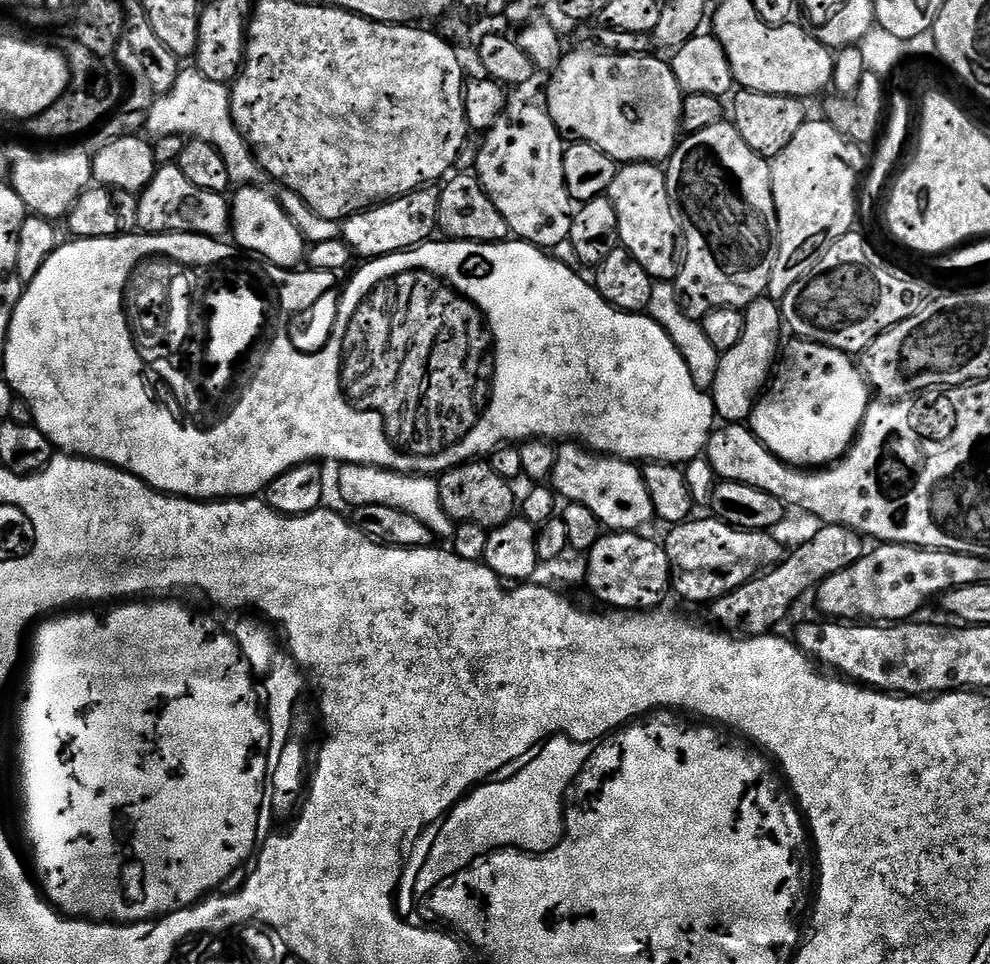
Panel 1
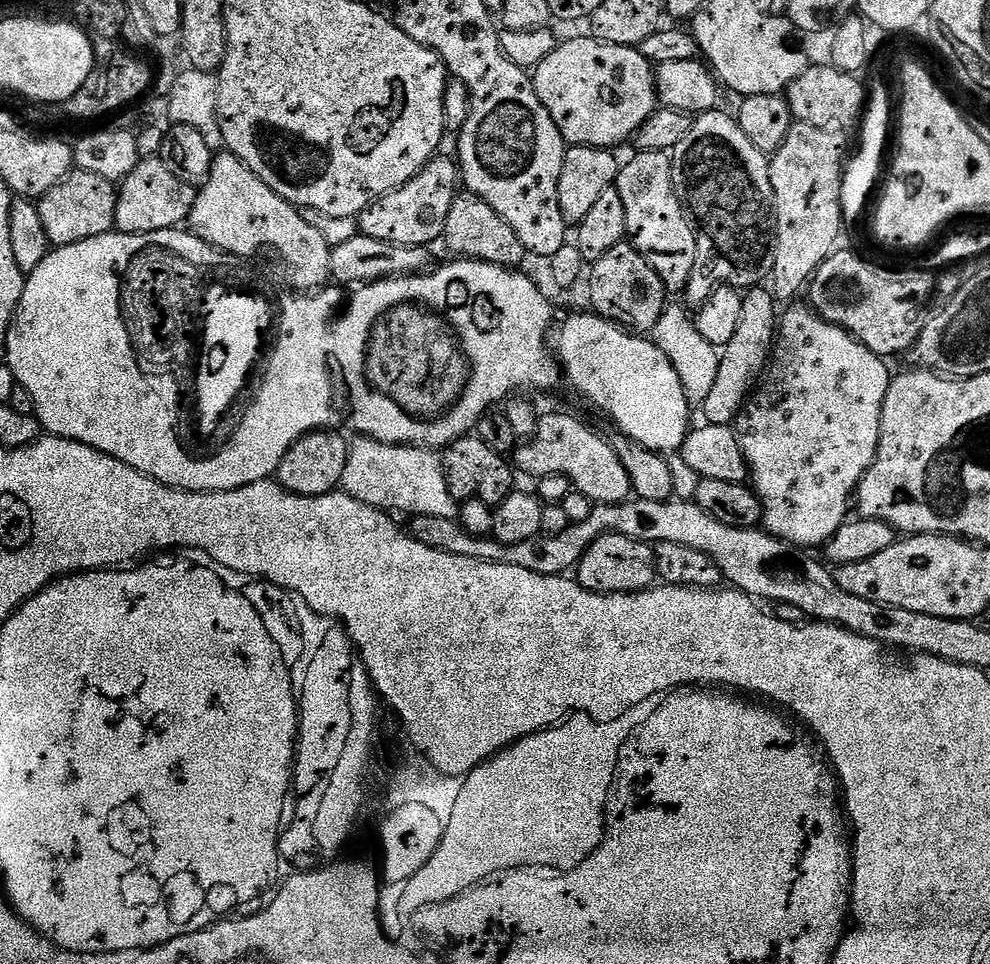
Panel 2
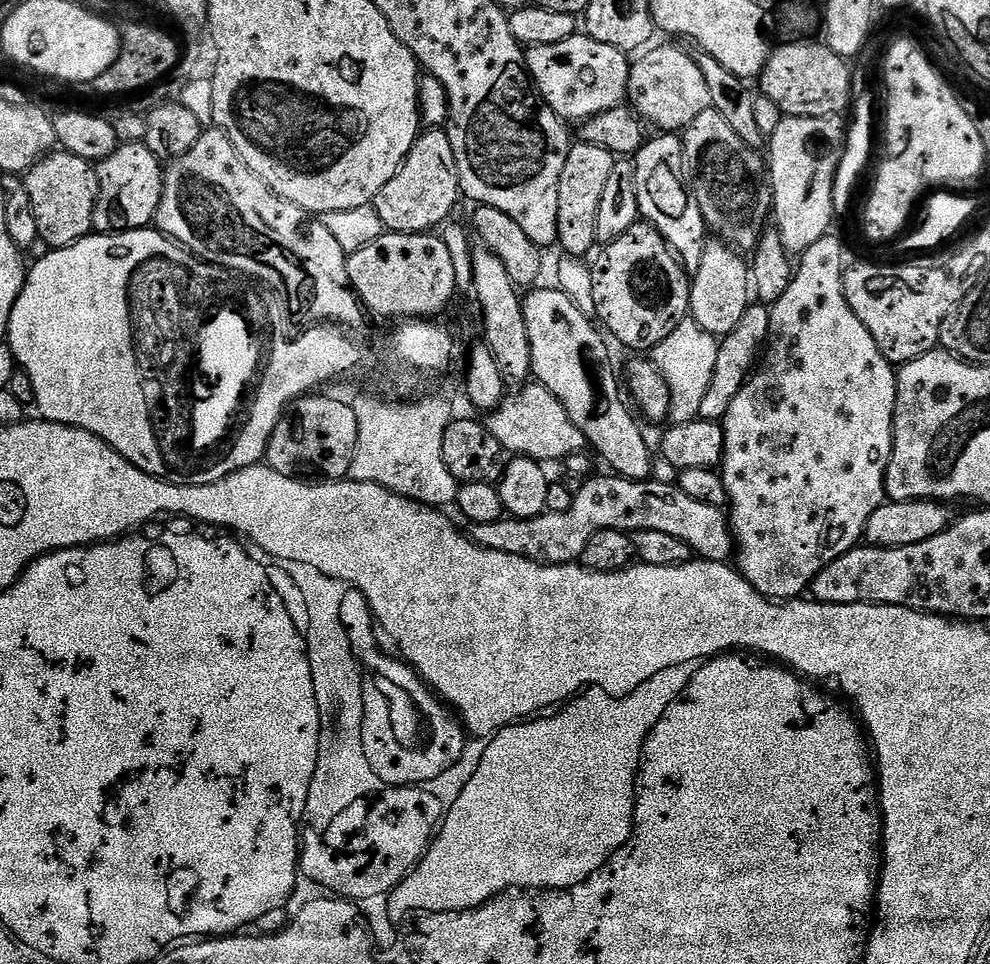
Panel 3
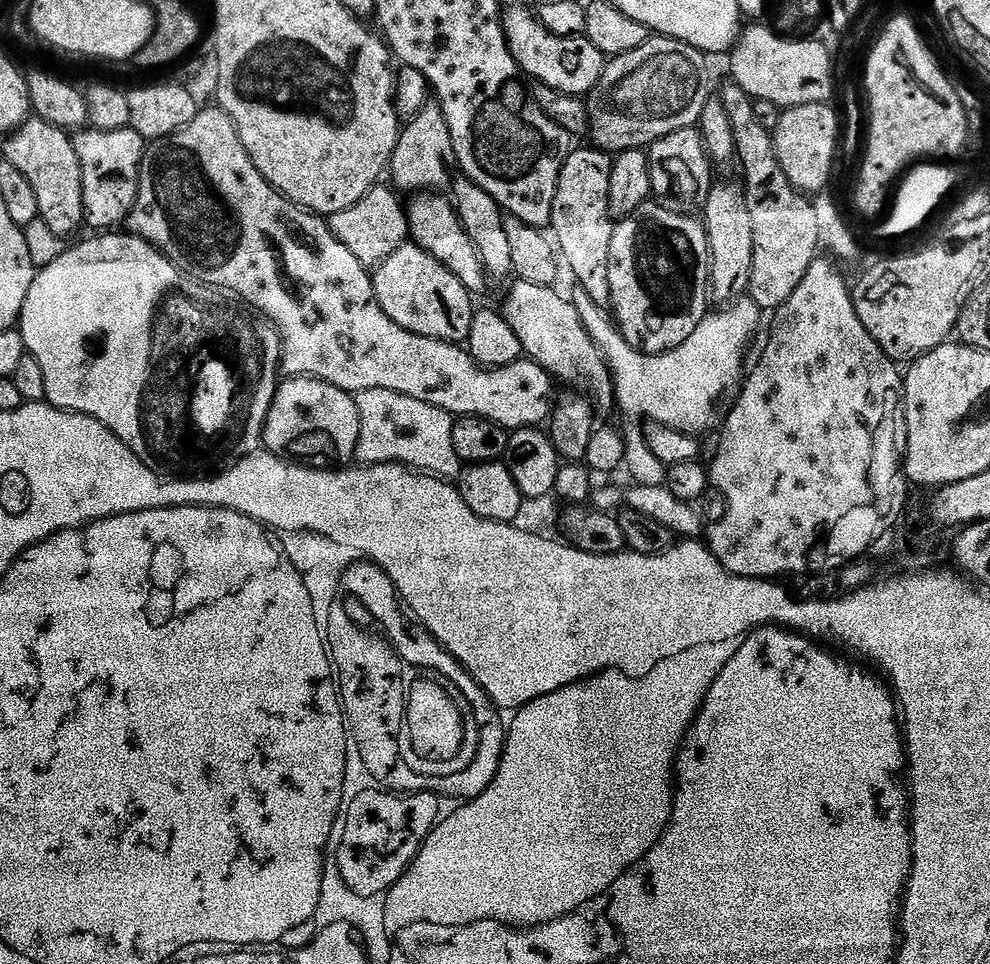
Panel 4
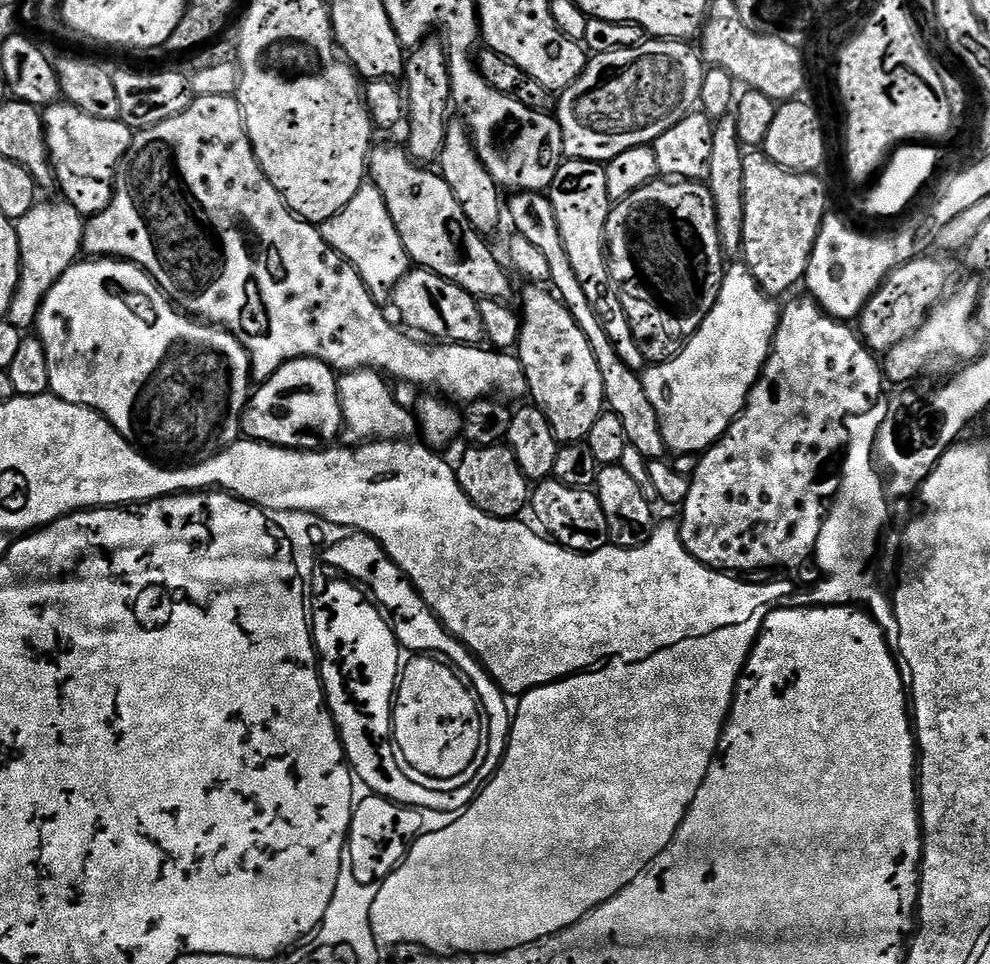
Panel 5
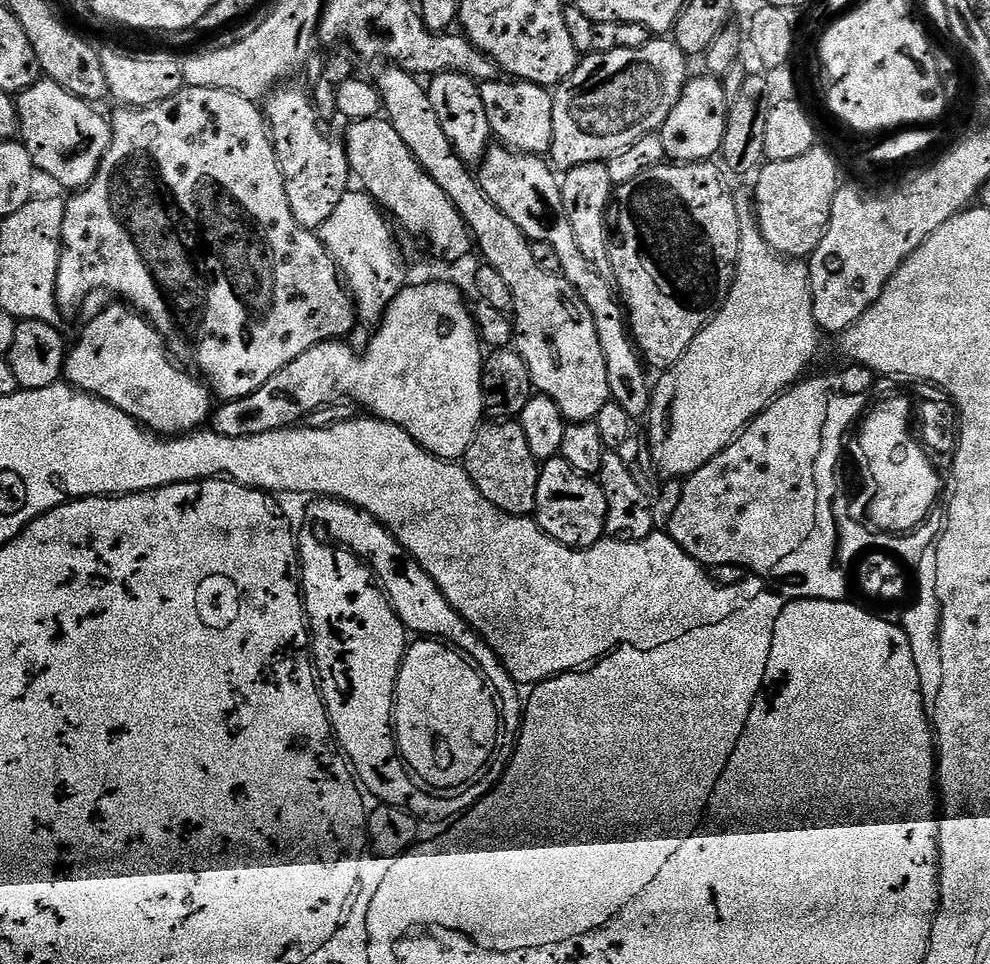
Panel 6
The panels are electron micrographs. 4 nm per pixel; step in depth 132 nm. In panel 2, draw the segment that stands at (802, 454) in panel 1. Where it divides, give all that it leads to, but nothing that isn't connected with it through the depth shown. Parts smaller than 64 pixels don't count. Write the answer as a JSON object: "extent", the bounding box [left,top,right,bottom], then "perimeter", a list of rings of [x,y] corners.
{"extent":[734,307,890,550],"perimeter":[[[811,307],[792,308],[788,313],[781,315],[778,320],[776,342],[772,349],[772,355],[768,361],[768,367],[759,381],[758,387],[748,397],[748,402],[739,416],[734,421],[736,435],[740,437],[740,445],[744,451],[744,457],[748,463],[750,484],[757,496],[760,497],[764,507],[763,527],[772,536],[786,544],[793,545],[801,550],[816,550],[819,546],[827,545],[832,535],[842,527],[845,520],[849,519],[848,507],[853,507],[854,497],[857,495],[862,478],[868,473],[868,468],[876,461],[876,451],[880,441],[880,419],[884,409],[884,399],[888,393],[890,383],[890,371],[885,361],[878,354],[874,354],[865,344],[855,340],[846,329],[831,324],[824,320]]]}

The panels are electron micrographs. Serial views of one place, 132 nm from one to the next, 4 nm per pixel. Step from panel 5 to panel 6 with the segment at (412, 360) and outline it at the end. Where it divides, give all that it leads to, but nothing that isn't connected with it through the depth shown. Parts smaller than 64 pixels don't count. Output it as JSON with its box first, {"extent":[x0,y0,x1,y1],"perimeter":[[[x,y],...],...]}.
{"extent":[56,86,358,402],"perimeter":[[[185,86],[180,92],[157,104],[144,108],[120,106],[116,109],[117,112],[110,116],[112,145],[102,158],[98,174],[85,188],[69,195],[72,197],[67,197],[64,206],[56,304],[65,317],[74,315],[83,306],[84,299],[94,295],[99,288],[113,292],[116,295],[113,297],[127,302],[135,311],[143,314],[158,329],[164,343],[168,345],[169,353],[185,365],[193,364],[188,366],[195,369],[210,385],[211,391],[224,402],[254,394],[254,390],[274,378],[288,363],[294,362],[294,358],[306,354],[306,350],[325,344],[328,340],[347,337],[347,332],[358,324],[356,305],[342,283],[340,269],[332,261],[332,255],[326,250],[319,235],[302,227],[290,210],[276,147],[265,113],[257,101],[221,88]]]}

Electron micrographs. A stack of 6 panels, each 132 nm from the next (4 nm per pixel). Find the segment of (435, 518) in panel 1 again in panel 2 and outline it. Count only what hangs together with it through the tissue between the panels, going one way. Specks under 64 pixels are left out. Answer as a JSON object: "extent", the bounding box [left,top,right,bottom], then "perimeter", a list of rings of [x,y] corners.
{"extent":[339,435,460,520],"perimeter":[[[357,435],[348,445],[346,470],[342,470],[339,487],[350,498],[358,498],[358,502],[366,502],[389,514],[405,512],[408,518],[434,514],[447,520],[457,519],[460,515],[460,504],[446,486],[444,461],[430,448],[387,444],[369,436]]]}

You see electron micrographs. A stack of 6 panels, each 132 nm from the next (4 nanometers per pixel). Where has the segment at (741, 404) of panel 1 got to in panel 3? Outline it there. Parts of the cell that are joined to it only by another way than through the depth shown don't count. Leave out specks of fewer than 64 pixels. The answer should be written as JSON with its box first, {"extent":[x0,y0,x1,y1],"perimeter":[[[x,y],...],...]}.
{"extent":[699,303,770,421],"perimeter":[[[749,303],[738,326],[735,326],[734,330],[719,341],[718,362],[714,362],[714,378],[710,378],[710,386],[704,391],[699,419],[723,421],[724,415],[730,410],[730,402],[734,402],[738,390],[742,390],[742,386],[748,381],[748,377],[765,347],[770,326],[768,314],[769,309],[763,303]]]}

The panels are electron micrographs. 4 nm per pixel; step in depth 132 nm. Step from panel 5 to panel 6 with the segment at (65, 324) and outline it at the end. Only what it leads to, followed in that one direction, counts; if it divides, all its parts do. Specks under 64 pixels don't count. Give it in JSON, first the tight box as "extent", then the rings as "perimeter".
{"extent":[63,303,214,438],"perimeter":[[[112,303],[116,304],[98,313],[81,330],[76,345],[67,349],[63,369],[67,383],[114,405],[161,437],[175,438],[203,429],[214,412],[209,385],[173,359],[158,329],[141,313],[127,303]]]}

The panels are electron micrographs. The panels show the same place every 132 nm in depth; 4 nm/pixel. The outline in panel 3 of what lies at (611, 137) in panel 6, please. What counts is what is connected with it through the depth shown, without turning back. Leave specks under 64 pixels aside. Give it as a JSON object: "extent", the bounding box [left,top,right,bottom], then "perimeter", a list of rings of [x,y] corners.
{"extent":[626,48,710,134],"perimeter":[[[651,48],[628,69],[626,100],[641,121],[649,125],[657,124],[660,127],[657,129],[672,134],[687,128],[694,118],[698,118],[698,114],[709,111],[710,90],[706,90],[706,78],[702,78],[702,70],[698,70],[687,51],[683,52],[680,48]]]}

